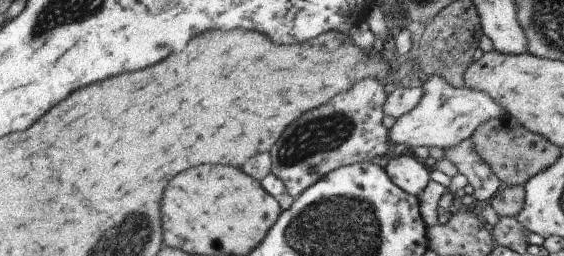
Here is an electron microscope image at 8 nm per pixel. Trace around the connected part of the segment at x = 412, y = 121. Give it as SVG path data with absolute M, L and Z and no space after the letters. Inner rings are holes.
M430 75L423 86L424 97L420 105L412 113L396 119L396 123L389 129L392 144L408 145L411 149L420 146L450 149L472 138L476 127L480 127L482 123L507 117L504 109L487 93L468 87L456 89L442 75Z

